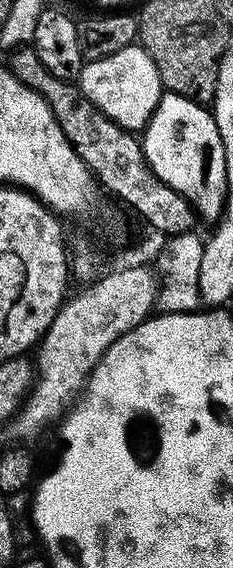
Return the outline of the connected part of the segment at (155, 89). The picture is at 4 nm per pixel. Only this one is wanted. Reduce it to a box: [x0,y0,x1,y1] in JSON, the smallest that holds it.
[84,45,164,133]

